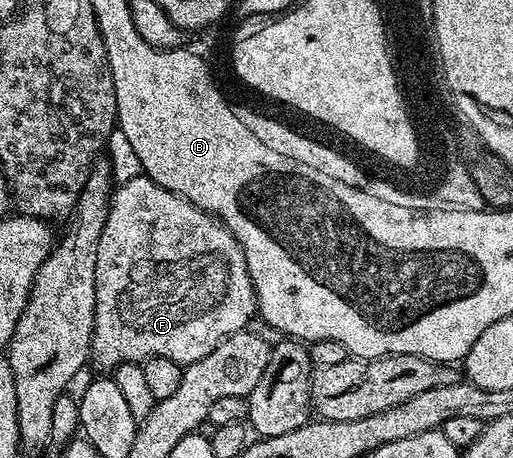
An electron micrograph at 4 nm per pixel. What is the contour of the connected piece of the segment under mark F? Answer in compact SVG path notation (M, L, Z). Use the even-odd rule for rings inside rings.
M143 175L130 179L124 184L117 184L112 194L110 211L106 215L106 227L102 227L102 239L98 239L98 263L94 267L94 287L96 288L96 310L94 311L94 327L92 328L92 350L90 361L97 365L100 371L112 371L121 362L143 363L151 357L162 359L174 359L182 367L202 359L210 351L214 351L226 338L235 333L247 330L257 316L256 292L252 286L252 280L246 267L246 259L238 239L228 230L219 217L207 213L194 203L190 203L178 193L166 191L158 183L154 183L149 177Z

